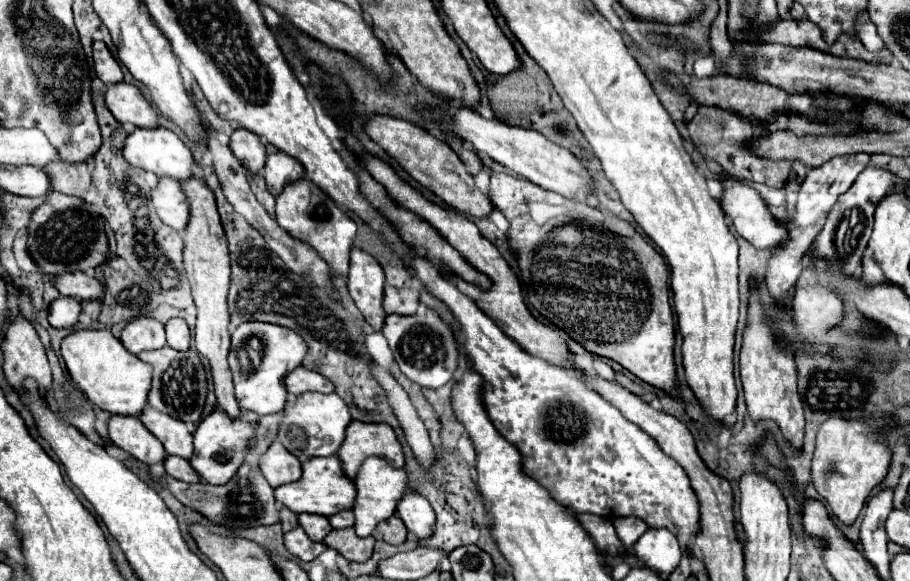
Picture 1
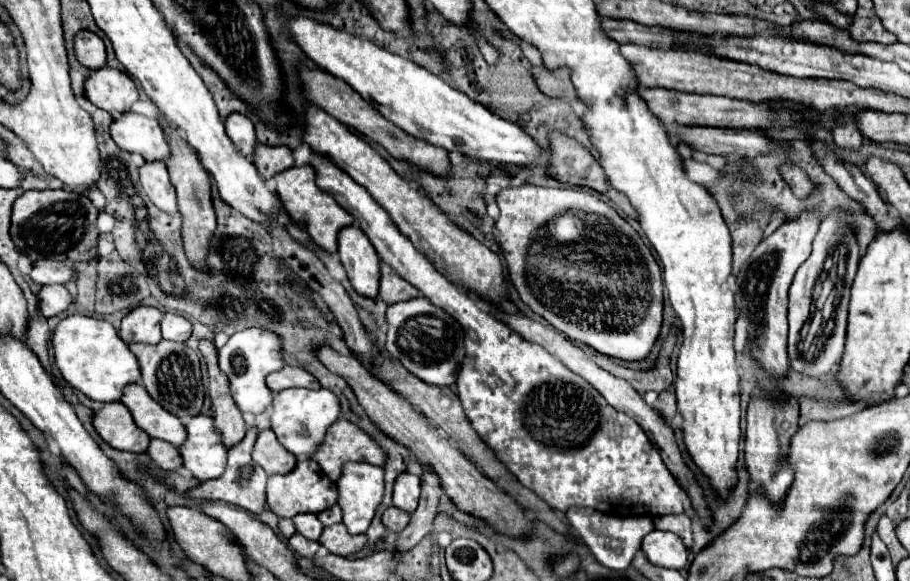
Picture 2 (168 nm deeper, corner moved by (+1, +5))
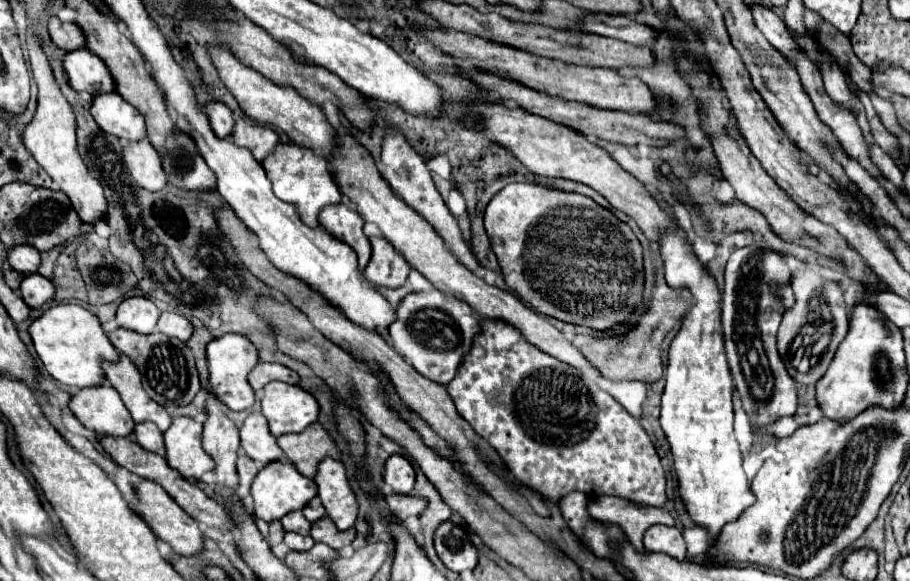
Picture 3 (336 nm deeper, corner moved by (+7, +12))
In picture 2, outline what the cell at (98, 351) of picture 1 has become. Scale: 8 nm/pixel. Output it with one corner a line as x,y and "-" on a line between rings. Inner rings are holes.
69,315
61,319
51,335
51,351
61,377
93,401
119,401
123,387
139,381
139,363
129,347
119,339
115,327
103,319

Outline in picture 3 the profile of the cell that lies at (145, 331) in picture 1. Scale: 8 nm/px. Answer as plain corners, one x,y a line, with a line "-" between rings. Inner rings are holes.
127,298
117,308
117,324
121,328
139,332
139,334
151,334
155,332
155,324
161,310
153,304
149,298

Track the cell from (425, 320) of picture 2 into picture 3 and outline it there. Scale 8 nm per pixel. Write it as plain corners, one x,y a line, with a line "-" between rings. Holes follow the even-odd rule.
439,290
407,294
397,306
397,320
389,326
391,346
423,376
437,384
449,384
457,374
463,356
471,348
473,336
479,332
477,318
469,304
449,298

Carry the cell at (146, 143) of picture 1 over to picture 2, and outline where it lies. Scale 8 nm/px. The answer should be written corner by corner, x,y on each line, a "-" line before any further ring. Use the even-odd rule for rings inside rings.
125,111
121,115
113,115
109,133
121,149
129,153
139,153
145,161
161,161
169,155
163,129
159,127
157,119

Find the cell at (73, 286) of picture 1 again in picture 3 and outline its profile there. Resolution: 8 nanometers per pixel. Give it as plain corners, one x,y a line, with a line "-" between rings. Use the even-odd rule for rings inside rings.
27,244
11,248
7,260
9,260
11,268
15,268
21,274
33,274
33,272
39,270
39,264
41,264
37,248
31,248

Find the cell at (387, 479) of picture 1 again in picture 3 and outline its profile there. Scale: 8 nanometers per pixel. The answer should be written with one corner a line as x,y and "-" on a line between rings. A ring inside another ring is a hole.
325,458
319,464
319,470
315,474
315,484
319,488
317,496
321,498
327,516
337,524
337,528
347,530
357,520
357,496
351,490
347,468
341,460

